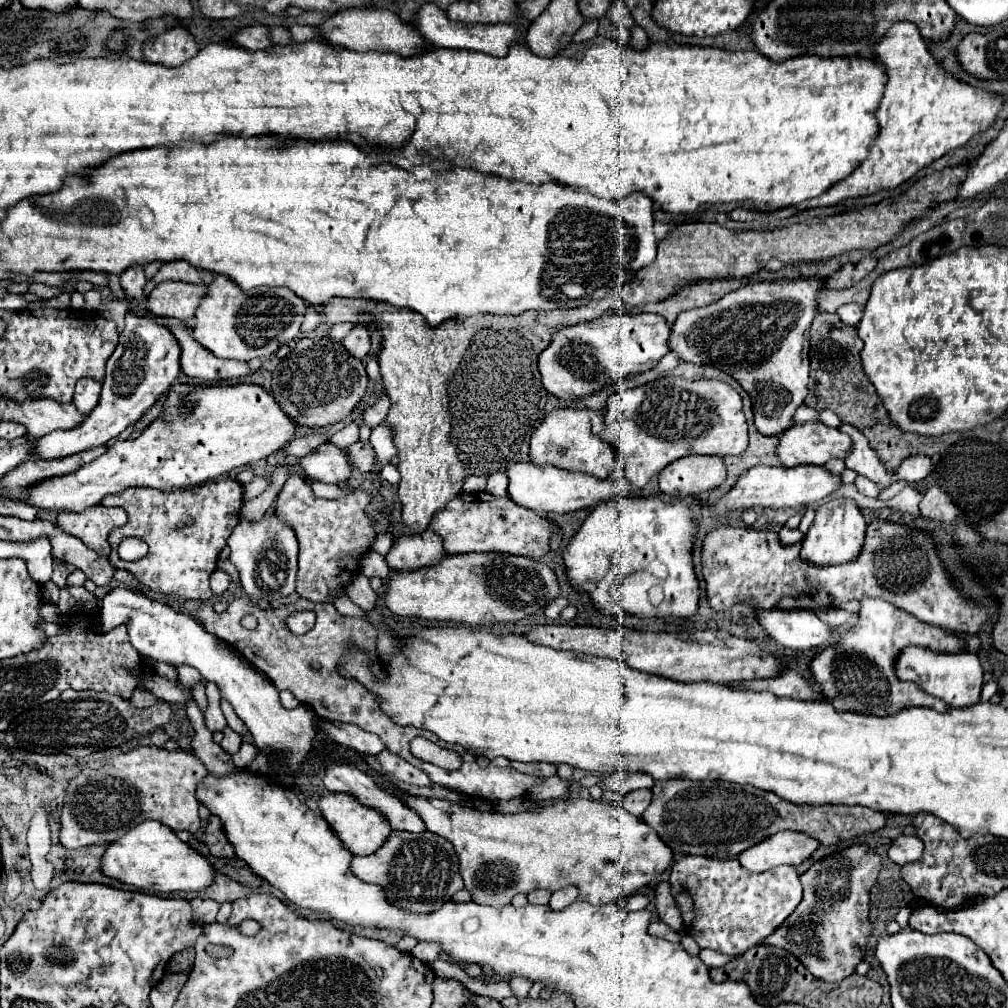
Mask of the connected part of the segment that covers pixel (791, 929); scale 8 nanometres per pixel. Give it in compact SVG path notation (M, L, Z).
M855 845L813 863L811 869L801 875L801 903L793 915L785 919L785 925L765 937L761 945L773 945L793 953L811 975L823 981L835 983L845 979L865 959L869 949L869 937L873 935L873 925L869 921L869 889L875 885L879 869L881 857L867 845Z

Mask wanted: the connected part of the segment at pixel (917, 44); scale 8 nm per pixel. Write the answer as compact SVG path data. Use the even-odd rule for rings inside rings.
M903 21L893 25L889 33L873 45L873 55L873 61L881 63L887 71L887 85L877 109L879 133L869 147L869 157L847 179L821 193L821 197L787 207L779 217L791 217L803 209L839 205L845 199L867 197L883 189L895 189L941 155L963 147L975 133L987 131L1003 107L999 95L975 89L943 71L913 23Z

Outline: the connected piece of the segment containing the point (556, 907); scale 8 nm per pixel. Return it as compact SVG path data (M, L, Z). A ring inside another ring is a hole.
M565 887L565 889L559 889L559 891L555 891L555 893L551 895L549 907L551 907L553 911L561 911L561 909L565 909L567 905L571 905L571 903L577 899L577 895L579 895L577 887Z

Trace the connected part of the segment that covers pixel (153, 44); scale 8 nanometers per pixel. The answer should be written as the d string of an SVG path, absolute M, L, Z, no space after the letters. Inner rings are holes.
M173 27L143 45L145 59L155 65L177 67L199 53L199 45L185 27Z

